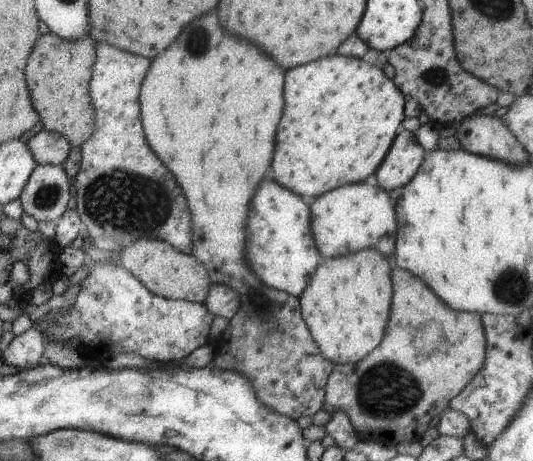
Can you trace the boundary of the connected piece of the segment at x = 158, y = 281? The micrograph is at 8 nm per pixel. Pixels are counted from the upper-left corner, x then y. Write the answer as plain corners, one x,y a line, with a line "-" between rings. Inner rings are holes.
137,238
118,253
118,264
142,283
153,295
203,303
211,284
207,268
191,253
180,252
166,241

